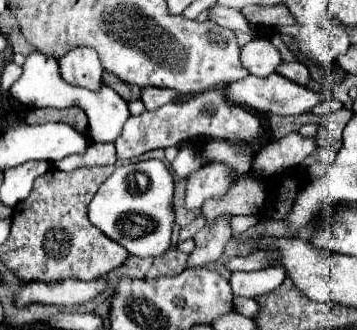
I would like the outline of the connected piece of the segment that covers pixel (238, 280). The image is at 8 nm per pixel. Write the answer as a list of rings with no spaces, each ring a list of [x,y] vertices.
[[[272,263],[270,267],[252,272],[233,272],[230,277],[230,287],[236,297],[262,297],[276,291],[286,279],[284,265]]]

